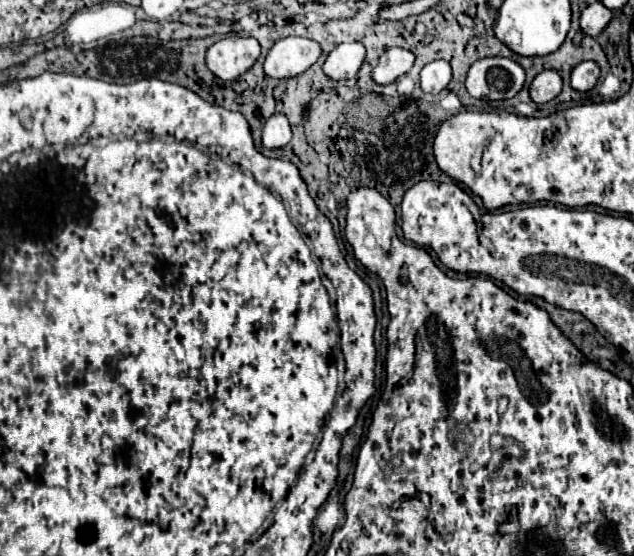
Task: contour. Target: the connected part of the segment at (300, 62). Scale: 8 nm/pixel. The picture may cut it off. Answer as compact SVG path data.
M305 37L279 39L265 57L263 69L267 77L289 79L309 69L321 55L317 41Z

